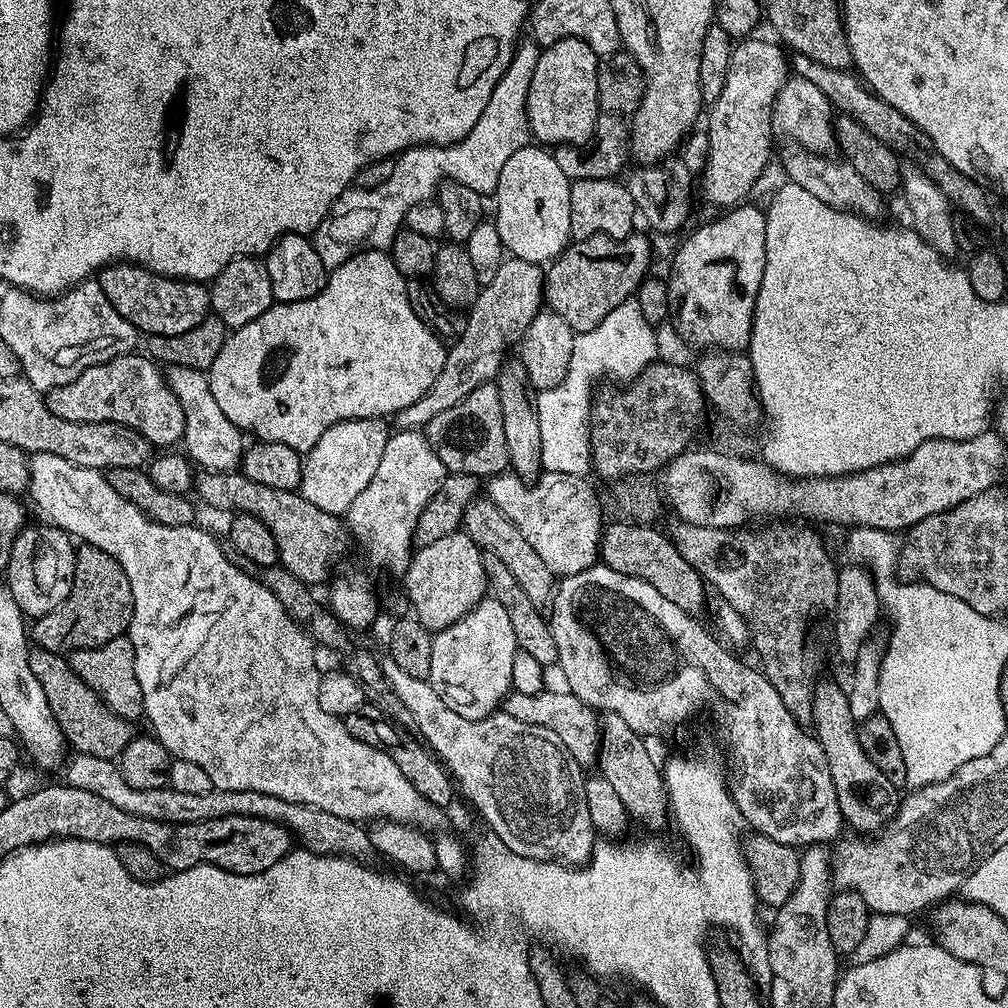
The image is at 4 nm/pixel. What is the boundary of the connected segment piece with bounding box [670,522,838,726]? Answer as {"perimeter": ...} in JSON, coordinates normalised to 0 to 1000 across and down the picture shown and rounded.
{"perimeter":[[[671,518],[665,535],[677,554],[681,554],[705,582],[707,579],[714,586],[721,602],[738,613],[758,672],[772,685],[776,697],[788,713],[799,720],[805,719],[808,685],[815,671],[813,658],[823,651],[823,612],[831,597],[831,562],[825,558],[813,532],[802,524],[774,522],[758,524],[755,528],[736,527]]]}

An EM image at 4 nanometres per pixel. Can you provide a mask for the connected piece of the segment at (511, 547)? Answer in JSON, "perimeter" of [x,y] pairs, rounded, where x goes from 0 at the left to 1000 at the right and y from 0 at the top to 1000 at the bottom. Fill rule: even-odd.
{"perimeter":[[[483,494],[469,496],[468,501],[460,508],[458,524],[477,546],[488,548],[498,554],[498,558],[502,558],[506,569],[514,573],[514,581],[518,581],[518,586],[521,587],[522,593],[526,593],[528,599],[540,601],[547,596],[550,572],[546,562],[538,558],[530,542],[526,542],[526,538],[522,538],[522,534],[518,532],[518,526],[514,526],[514,522],[510,522],[510,518],[506,518],[506,514],[502,514],[502,510],[494,506],[494,502],[490,502]]]}

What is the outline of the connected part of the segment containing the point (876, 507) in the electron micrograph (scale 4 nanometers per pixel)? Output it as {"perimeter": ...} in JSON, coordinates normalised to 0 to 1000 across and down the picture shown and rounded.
{"perimeter":[[[986,427],[975,429],[961,437],[920,437],[915,438],[915,442],[911,442],[911,446],[896,452],[894,456],[885,456],[863,466],[835,472],[835,496],[843,496],[849,492],[847,510],[859,510],[859,524],[892,529],[894,526],[906,524],[908,520],[915,518],[915,514],[923,514],[923,510],[935,510],[970,490],[981,487],[996,464],[996,448],[998,442]]]}

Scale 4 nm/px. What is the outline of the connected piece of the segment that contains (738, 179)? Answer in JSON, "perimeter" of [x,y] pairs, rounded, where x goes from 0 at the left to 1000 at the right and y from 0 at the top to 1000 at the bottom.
{"perimeter":[[[738,38],[726,49],[724,70],[720,72],[720,85],[716,93],[704,105],[703,153],[696,170],[698,194],[714,208],[721,208],[741,199],[746,186],[754,179],[762,158],[767,158],[766,131],[768,120],[766,107],[770,103],[772,89],[784,74],[784,60],[769,39],[746,40]]]}

